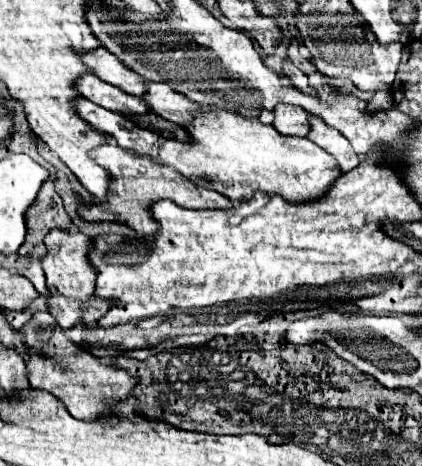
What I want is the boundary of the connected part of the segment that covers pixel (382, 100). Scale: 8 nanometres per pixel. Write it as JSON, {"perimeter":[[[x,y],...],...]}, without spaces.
{"perimeter":[[[377,91],[375,97],[369,103],[371,103],[371,111],[375,111],[375,107],[387,109],[389,105],[393,105],[393,99],[391,99],[391,93],[389,91]]]}

